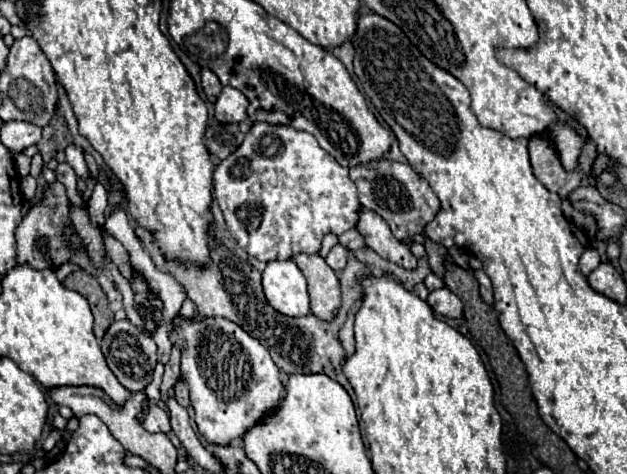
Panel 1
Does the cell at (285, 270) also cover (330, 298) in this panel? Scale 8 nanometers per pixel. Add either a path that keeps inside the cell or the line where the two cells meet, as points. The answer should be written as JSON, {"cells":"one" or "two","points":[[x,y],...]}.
{"cells":"two","points":[[292,259],[306,278],[312,314]]}

